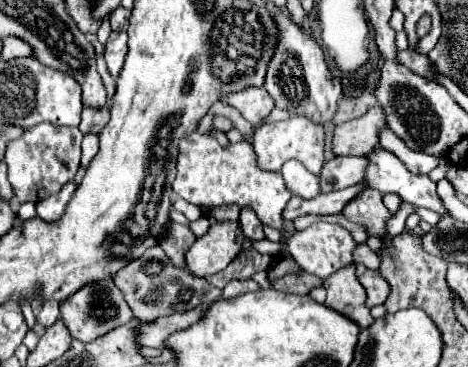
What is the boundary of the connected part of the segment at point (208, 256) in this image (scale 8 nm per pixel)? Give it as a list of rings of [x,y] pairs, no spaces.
[[[238,221],[214,223],[210,231],[196,239],[196,243],[186,253],[186,271],[194,277],[210,277],[240,253],[242,249],[242,229]]]

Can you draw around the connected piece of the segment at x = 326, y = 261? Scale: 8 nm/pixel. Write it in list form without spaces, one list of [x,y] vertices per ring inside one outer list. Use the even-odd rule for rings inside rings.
[[[322,221],[316,225],[310,225],[308,229],[304,229],[300,233],[292,233],[288,237],[288,251],[296,259],[296,263],[304,271],[314,273],[322,279],[336,273],[340,267],[352,265],[354,263],[354,259],[352,259],[354,249],[356,249],[356,241],[352,239],[348,229],[344,229],[340,225],[332,225],[332,223],[322,223]]]

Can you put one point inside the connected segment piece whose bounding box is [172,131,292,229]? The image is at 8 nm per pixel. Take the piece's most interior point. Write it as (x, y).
(208, 175)

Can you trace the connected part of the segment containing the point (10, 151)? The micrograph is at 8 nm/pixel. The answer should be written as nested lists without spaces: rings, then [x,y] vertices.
[[[38,123],[36,127],[26,129],[20,139],[10,141],[4,161],[8,165],[8,181],[14,187],[16,199],[20,203],[36,203],[58,193],[68,181],[72,181],[80,167],[80,143],[82,133],[78,127],[54,127],[52,123]]]

